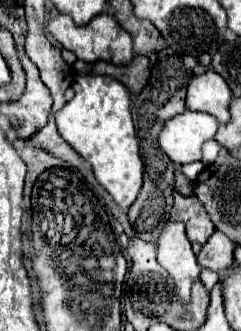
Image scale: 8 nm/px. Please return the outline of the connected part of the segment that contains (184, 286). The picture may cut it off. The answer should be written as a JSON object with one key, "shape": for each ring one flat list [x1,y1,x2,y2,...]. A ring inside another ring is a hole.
{"shape":[[168,221,162,237,158,239,158,263,170,273,182,303,188,305,192,285,200,277,202,267,196,261,182,223]]}

